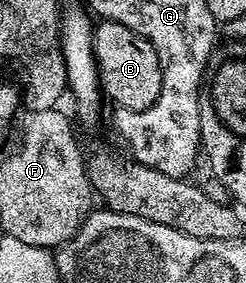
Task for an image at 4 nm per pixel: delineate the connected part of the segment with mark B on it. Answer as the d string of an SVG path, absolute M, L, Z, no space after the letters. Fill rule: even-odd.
M101 20L95 26L92 34L92 42L94 43L94 55L96 56L96 66L100 72L100 84L102 93L105 98L108 97L116 105L121 105L121 110L129 113L137 113L143 109L149 109L158 99L158 95L162 91L162 67L160 60L156 54L156 48L142 35L138 35L138 31L134 31L128 25L123 25L120 21Z

